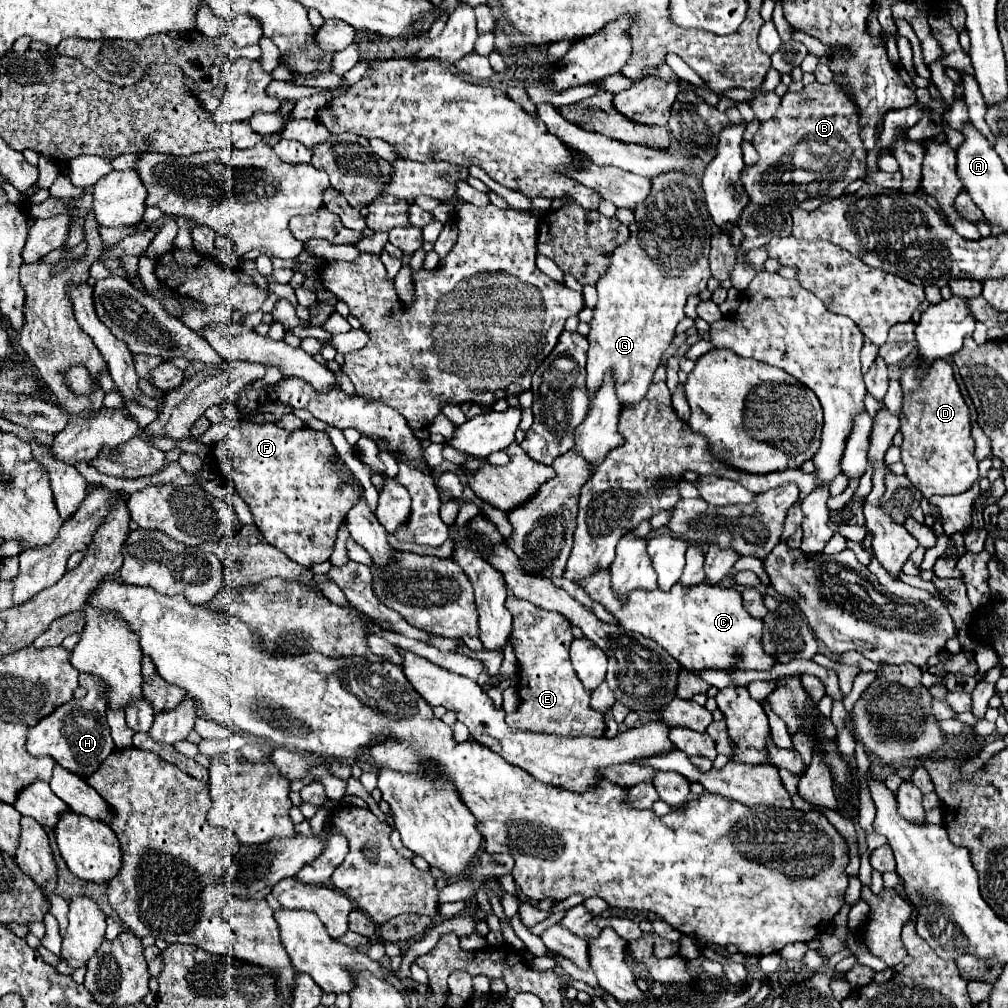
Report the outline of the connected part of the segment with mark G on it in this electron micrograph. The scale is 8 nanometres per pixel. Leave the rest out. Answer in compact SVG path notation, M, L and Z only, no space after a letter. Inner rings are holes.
M660 174L652 178L650 198L642 206L638 206L636 222L630 226L630 240L624 246L618 246L612 254L612 264L606 276L596 282L598 304L594 306L594 318L590 320L588 332L588 362L586 362L586 388L588 398L594 400L596 392L602 386L602 380L608 372L612 372L616 396L620 406L638 404L648 392L654 370L660 364L662 354L668 350L674 330L680 320L686 318L684 306L690 294L706 290L706 282L712 276L708 268L708 252L712 234L718 234L720 228L712 222L710 212L706 210L706 202L702 198L702 188L696 176L692 174Z

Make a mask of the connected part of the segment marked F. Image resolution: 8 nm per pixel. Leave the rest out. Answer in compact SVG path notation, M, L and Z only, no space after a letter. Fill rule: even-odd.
M242 420L218 446L230 456L230 480L242 500L248 504L254 516L254 524L264 534L266 542L306 568L320 562L328 562L342 520L364 494L364 488L356 478L348 478L346 482L344 470L340 470L340 466L346 464L332 446L328 434L312 430L308 426L302 430L284 430L274 422L256 424L250 420Z

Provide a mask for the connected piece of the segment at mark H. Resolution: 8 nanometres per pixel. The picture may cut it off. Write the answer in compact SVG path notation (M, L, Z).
M81 672L79 684L86 688L86 696L68 702L66 706L60 706L58 710L54 710L54 714L46 716L38 726L32 726L28 732L26 748L32 756L52 756L62 768L86 780L114 752L114 742L110 736L110 728L106 724L106 704L101 698L101 691L106 691L104 682L96 676Z

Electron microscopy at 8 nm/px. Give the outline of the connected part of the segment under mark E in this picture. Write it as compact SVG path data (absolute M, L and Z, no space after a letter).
M508 596L506 608L514 616L512 624L512 644L518 658L518 694L520 694L520 706L516 712L506 714L506 724L514 730L528 730L538 734L554 734L554 736L604 736L604 716L596 712L590 706L590 692L582 686L578 676L574 674L574 668L570 666L568 648L574 640L570 632L570 622L562 618L562 614L538 610L530 602L522 602L514 596Z

